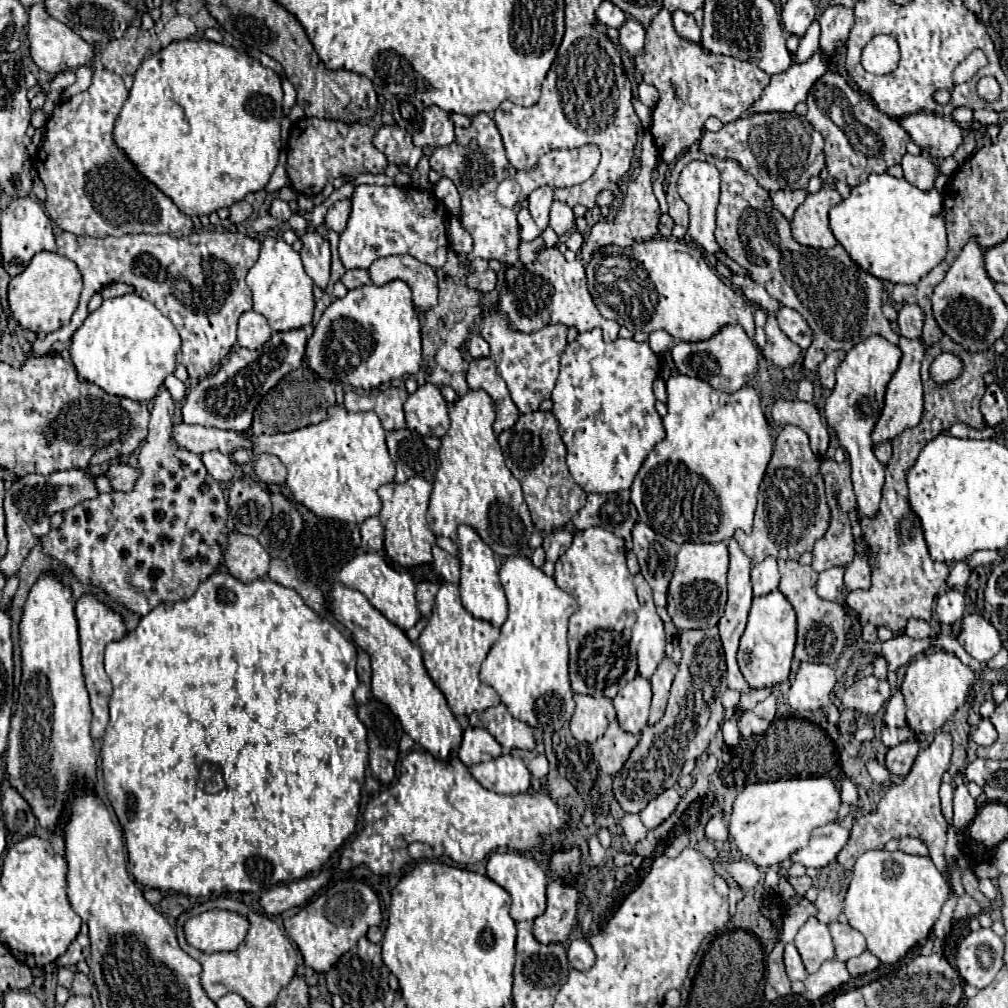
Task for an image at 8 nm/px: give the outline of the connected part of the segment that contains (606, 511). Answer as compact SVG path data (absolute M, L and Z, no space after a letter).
M629 490L611 494L589 494L587 504L573 516L577 530L587 530L591 526L601 526L617 536L629 540L631 528L637 522L637 510L629 500Z

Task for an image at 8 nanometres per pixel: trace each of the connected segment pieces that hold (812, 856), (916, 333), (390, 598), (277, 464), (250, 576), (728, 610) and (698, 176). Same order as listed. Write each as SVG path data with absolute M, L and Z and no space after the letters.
M827 824L821 828L815 828L811 832L809 844L789 858L791 862L799 862L807 868L823 868L829 862L837 858L841 848L849 840L849 830L841 828L839 824Z
M905 304L899 312L899 330L901 336L905 338L921 338L921 328L923 328L923 320L925 314L921 312L921 308L917 308L917 304Z
M365 552L365 554L359 554L355 556L353 560L349 560L339 576L337 576L339 582L343 582L345 586L353 588L353 590L359 590L361 594L367 596L367 600L389 620L393 622L395 626L399 626L401 630L409 630L417 624L417 620L421 618L421 612L417 608L417 600L415 600L415 582L413 578L407 574L407 572L397 572L393 570L387 560L377 554L377 552Z
M259 454L255 460L255 474L259 482L271 486L271 484L283 484L285 482L285 464L271 454Z
M227 532L225 560L223 566L231 576L241 582L251 582L263 578L269 570L269 554L253 536L239 532Z
M731 538L729 542L729 554L731 554L731 562L729 562L729 600L727 600L727 606L725 606L725 614L721 616L719 620L719 632L721 632L721 642L723 642L723 650L725 650L725 660L727 660L727 684L729 688L733 690L739 690L739 692L747 692L747 682L739 670L739 664L737 664L737 648L739 648L739 638L745 630L745 624L747 624L747 614L749 614L749 608L751 608L751 582L749 582L749 572L751 572L751 560L745 556L745 552L741 552L739 544L735 538Z
M689 162L683 170L681 176L677 180L677 188L679 188L679 196L683 198L683 202L689 206L689 226L687 226L687 234L701 244L704 250L709 254L719 252L719 246L715 242L715 208L719 204L719 171L713 164L707 162Z

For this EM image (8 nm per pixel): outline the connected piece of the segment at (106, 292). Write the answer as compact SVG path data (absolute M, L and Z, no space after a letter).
M113 282L113 284L109 284L109 286L103 288L101 296L103 296L103 298L115 298L115 296L119 296L119 294L125 296L125 294L131 294L131 292L135 292L133 286L123 284L123 282Z

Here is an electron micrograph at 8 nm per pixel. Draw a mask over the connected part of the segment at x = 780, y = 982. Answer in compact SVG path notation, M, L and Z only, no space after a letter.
M781 942L775 944L773 952L767 958L767 980L773 984L773 988L781 996L791 994L791 980L785 972L785 966L783 966L783 944Z

